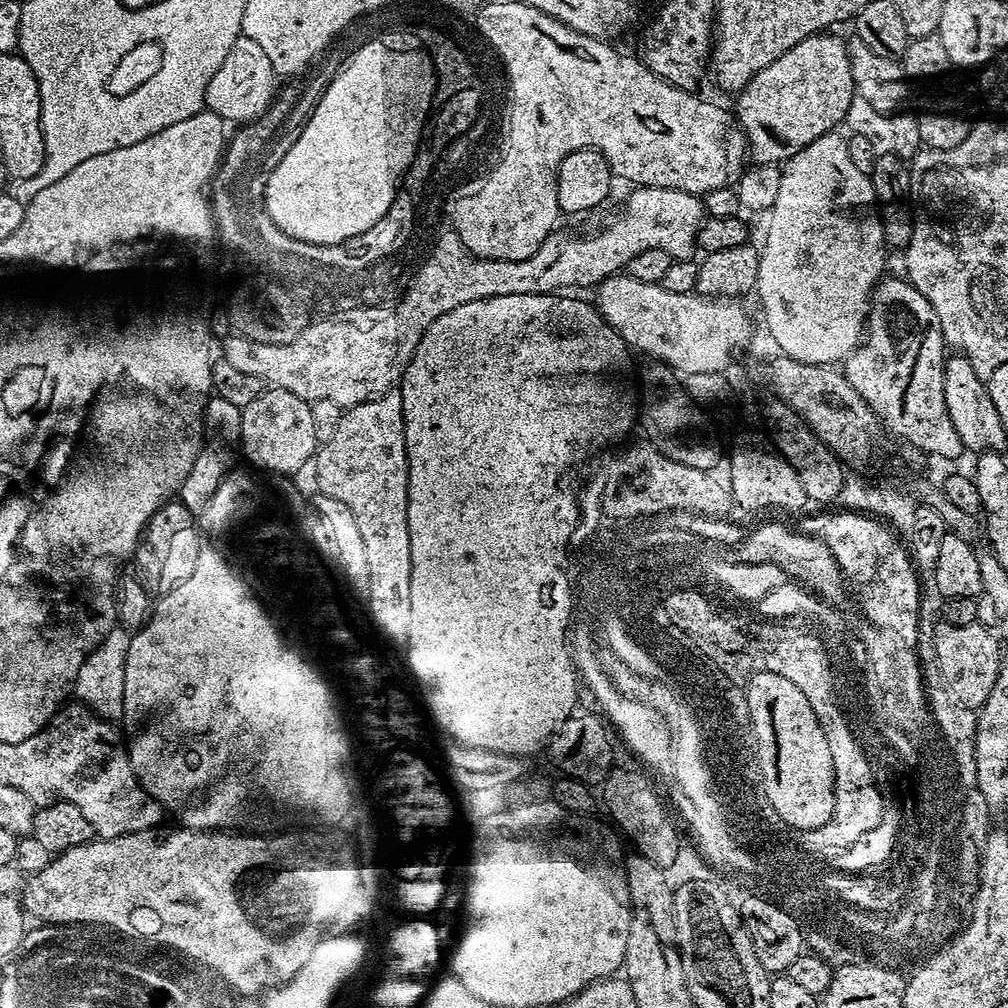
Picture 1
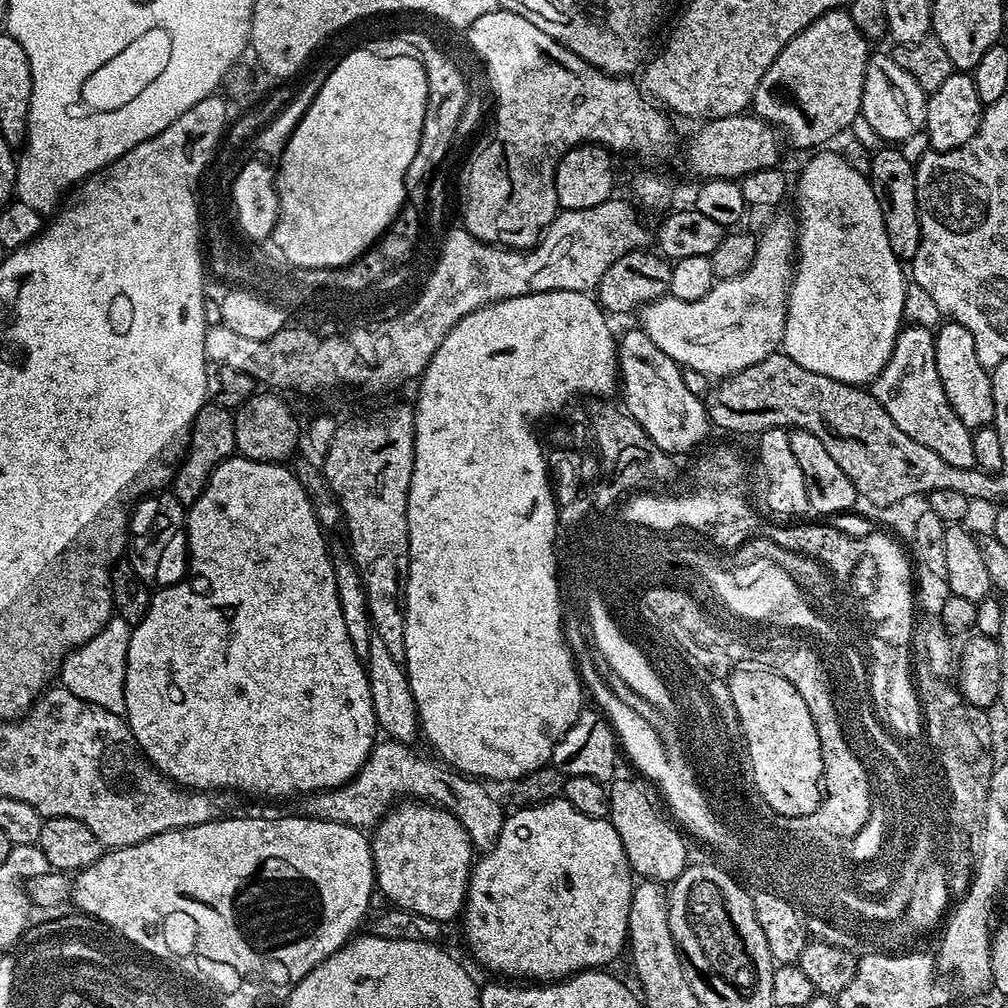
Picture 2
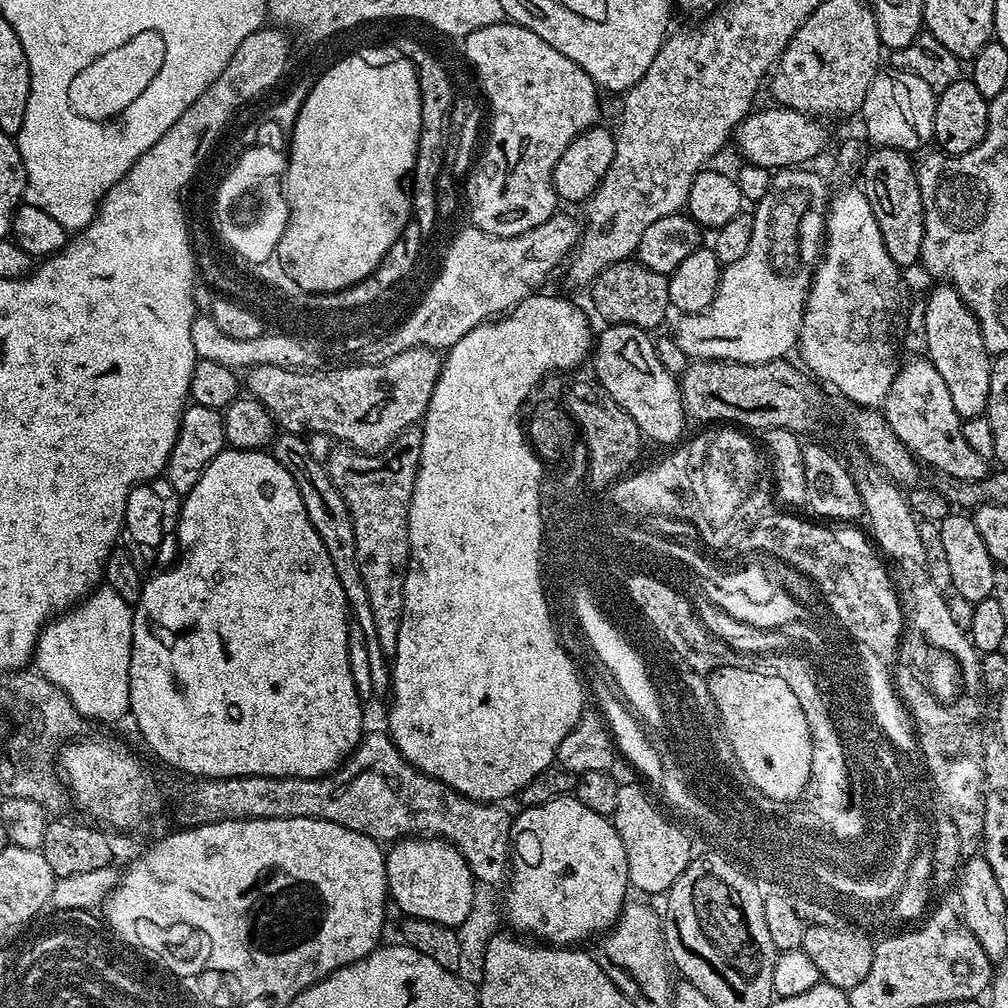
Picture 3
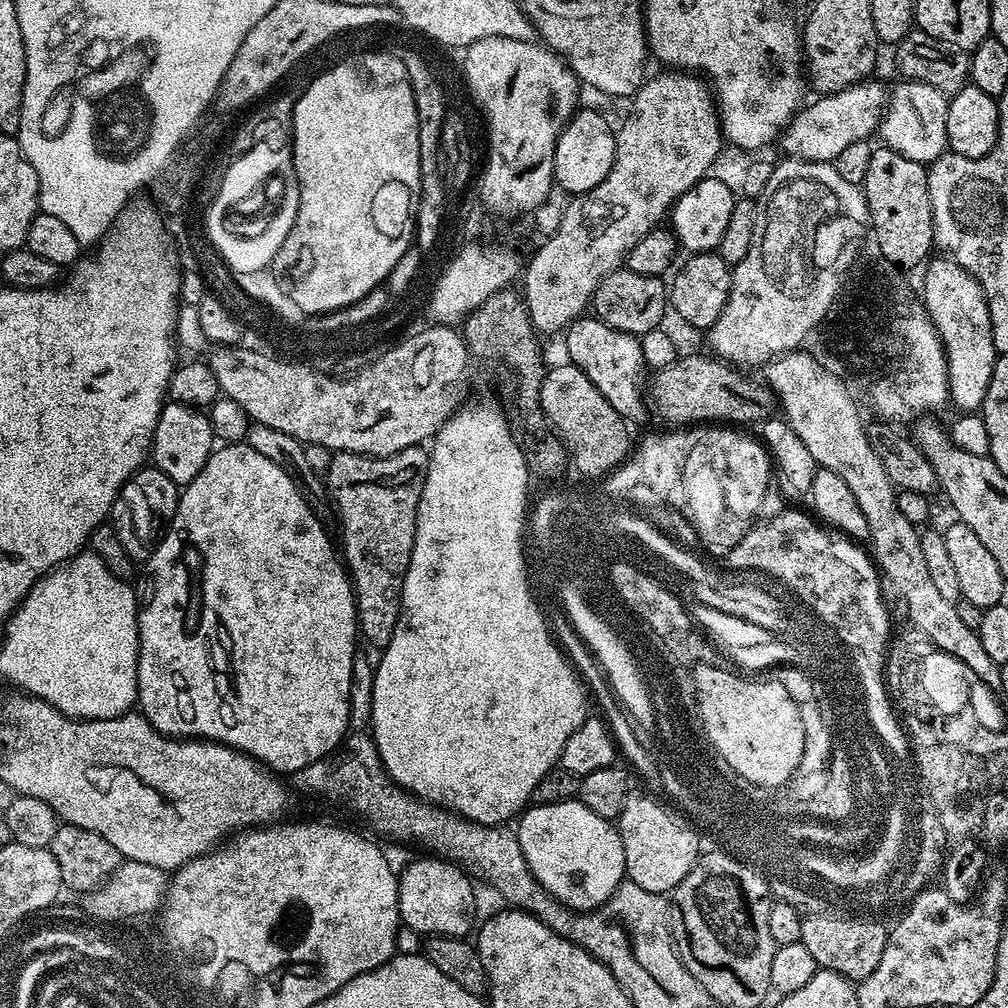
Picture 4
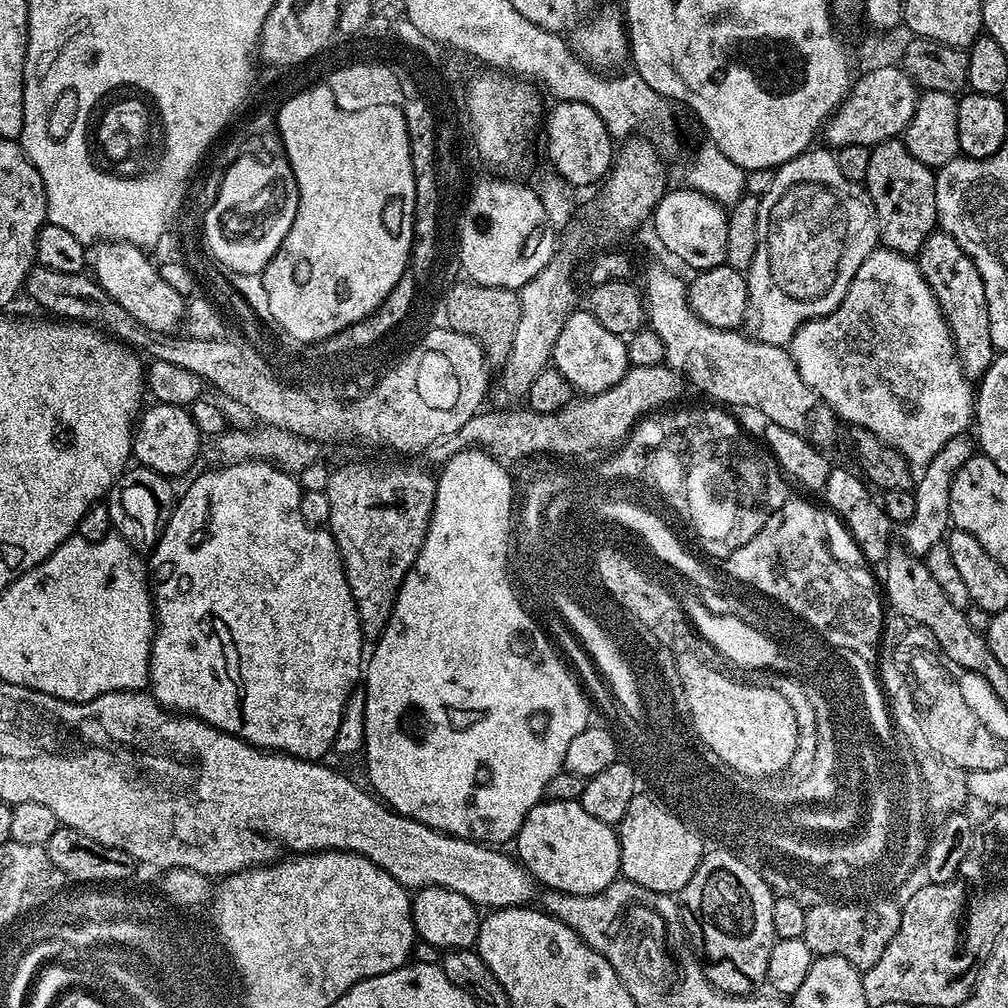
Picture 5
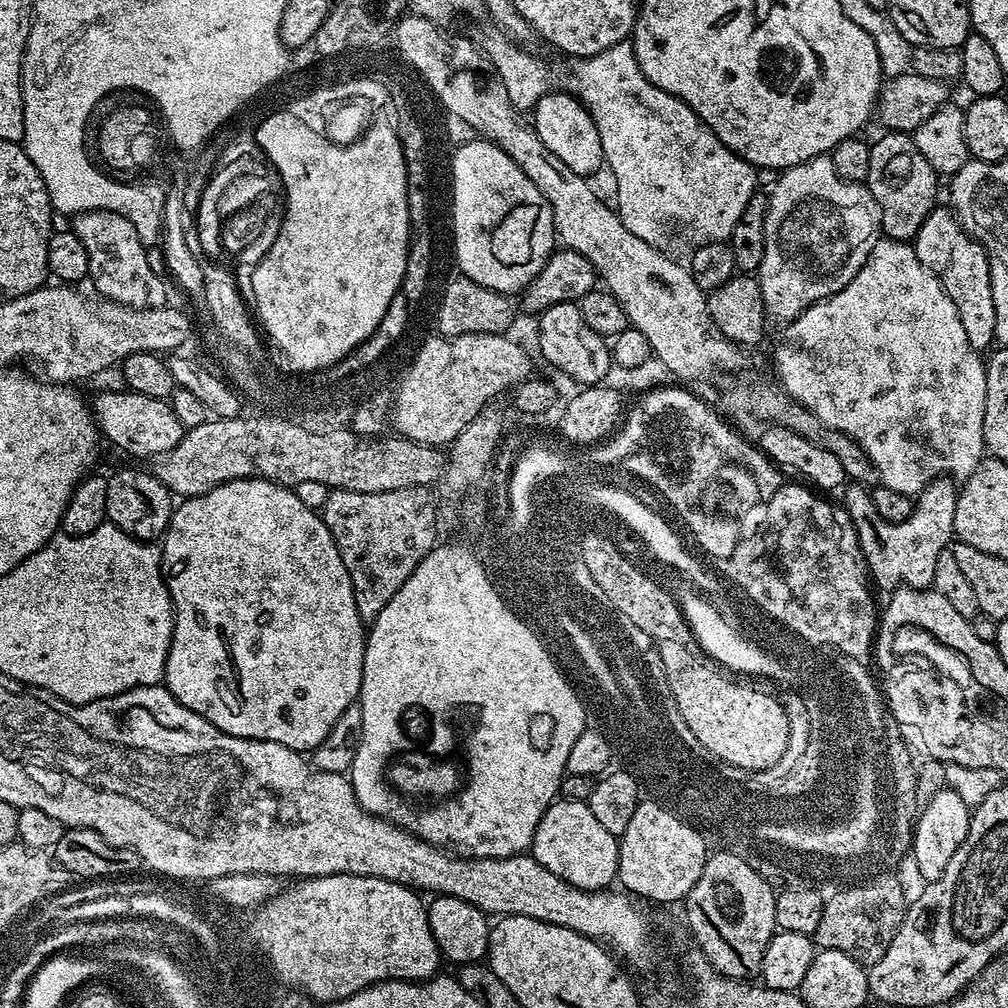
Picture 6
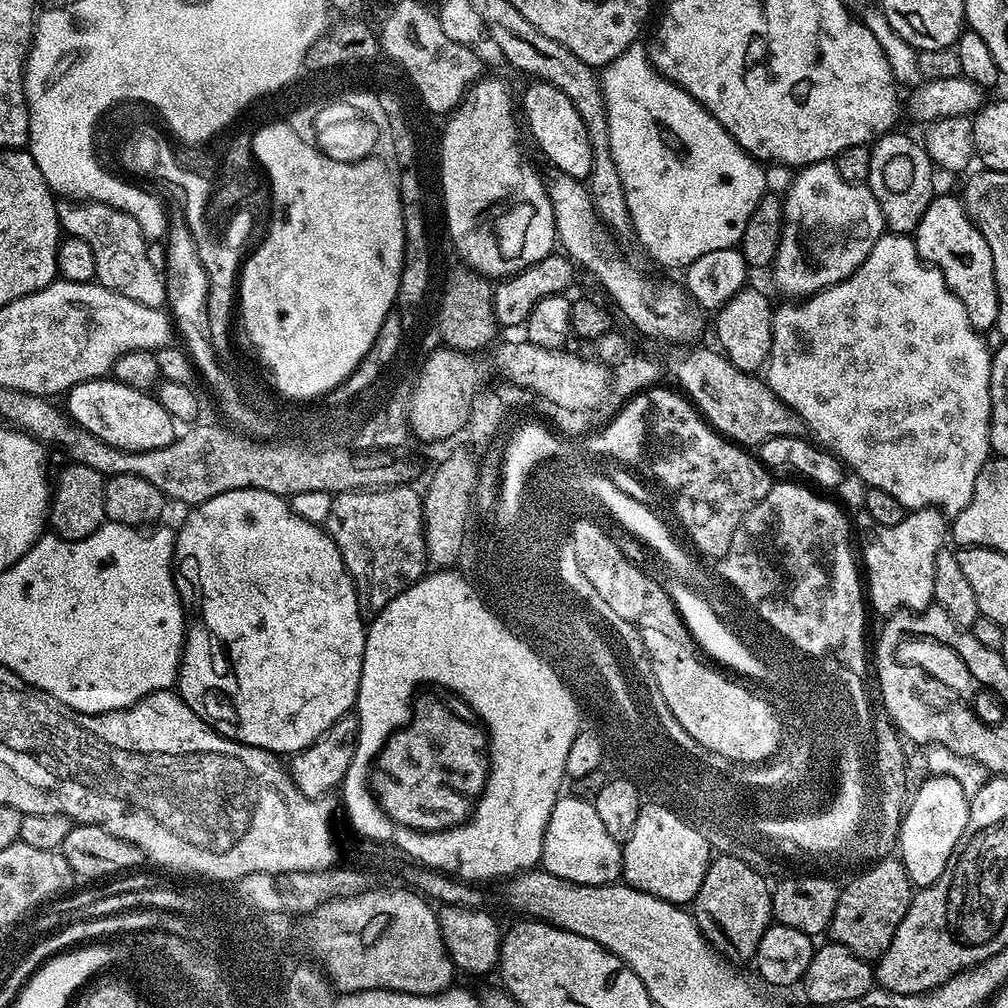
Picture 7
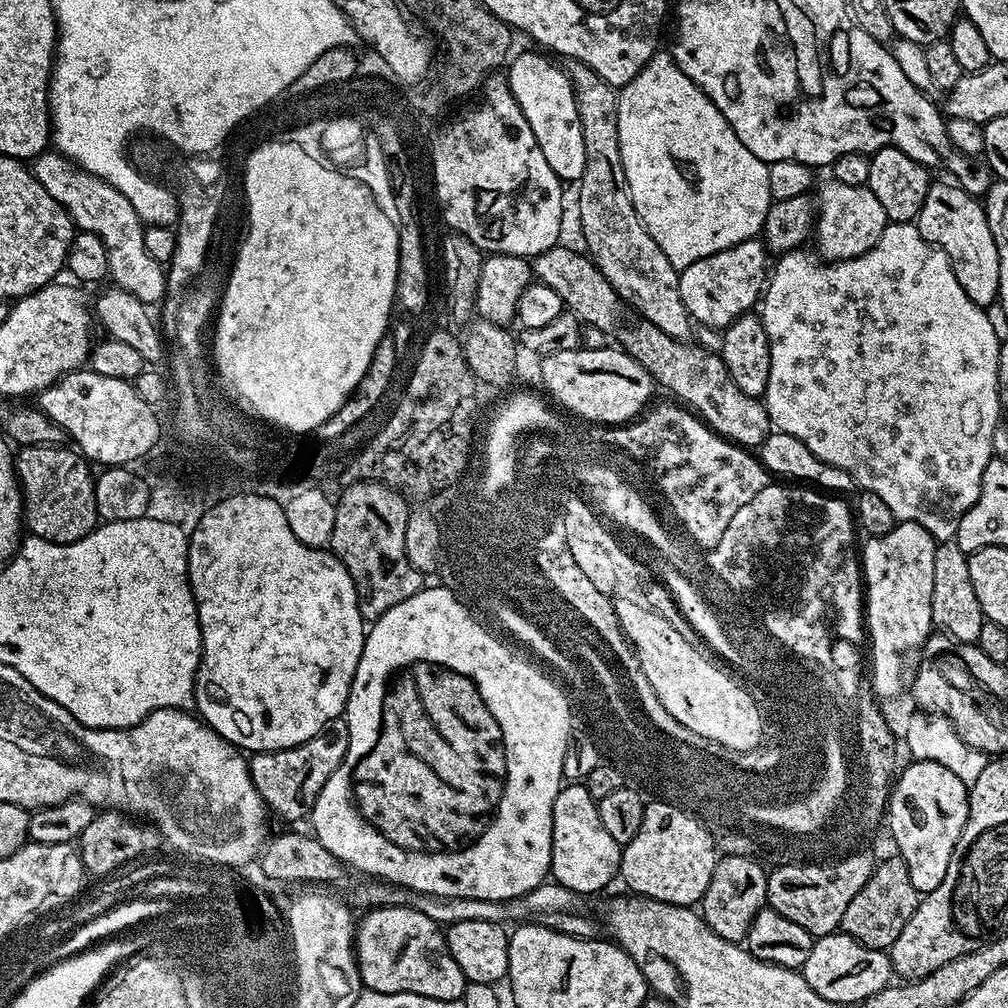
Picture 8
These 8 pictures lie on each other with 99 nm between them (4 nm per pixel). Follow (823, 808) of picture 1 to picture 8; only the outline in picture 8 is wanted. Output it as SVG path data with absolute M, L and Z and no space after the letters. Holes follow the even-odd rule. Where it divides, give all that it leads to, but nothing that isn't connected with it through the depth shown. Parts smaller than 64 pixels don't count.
M617 599L614 607L621 632L632 645L638 662L642 662L646 682L650 682L658 702L676 721L686 726L686 730L694 730L694 734L702 734L702 737L730 750L753 748L758 740L758 724L744 710L744 700L740 697L743 688L738 684L732 687L731 678L723 672L725 669L719 663L711 664L713 661L696 650L684 632L672 629L670 622L658 618L654 610L646 610L641 604L622 599Z

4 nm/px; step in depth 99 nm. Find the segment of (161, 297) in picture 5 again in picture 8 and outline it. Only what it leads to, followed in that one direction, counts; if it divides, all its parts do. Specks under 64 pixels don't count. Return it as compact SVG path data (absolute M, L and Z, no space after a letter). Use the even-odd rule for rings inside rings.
M45 150L37 156L31 169L38 182L46 186L46 194L50 194L54 202L68 211L73 225L79 231L98 234L98 238L102 238L102 246L106 246L111 283L126 290L126 294L134 294L134 298L146 305L159 305L168 290L166 268L165 265L154 262L154 258L150 258L146 251L146 225L138 218L134 206L130 206L126 194L114 190L110 182L84 171L70 158L55 150Z

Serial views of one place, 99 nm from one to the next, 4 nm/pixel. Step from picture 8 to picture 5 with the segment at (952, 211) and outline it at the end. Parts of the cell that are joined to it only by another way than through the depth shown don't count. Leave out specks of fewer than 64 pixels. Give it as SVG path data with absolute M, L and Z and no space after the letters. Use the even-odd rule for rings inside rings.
M934 230L926 238L918 253L918 263L922 278L926 278L948 324L964 376L967 380L979 382L996 359L998 350L990 338L990 314L978 266L974 266L966 250L962 250L962 246L942 230Z

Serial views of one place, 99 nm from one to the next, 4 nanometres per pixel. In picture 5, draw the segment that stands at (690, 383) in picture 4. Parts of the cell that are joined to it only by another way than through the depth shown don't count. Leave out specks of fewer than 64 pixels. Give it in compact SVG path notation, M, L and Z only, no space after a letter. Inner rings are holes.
M667 363L658 366L629 367L628 373L617 384L610 386L610 390L573 398L568 403L563 404L557 412L533 412L527 406L521 406L517 412L481 411L474 418L470 418L470 422L466 422L466 426L462 426L462 430L454 430L454 434L450 434L446 438L438 438L438 442L434 442L427 448L426 456L428 456L430 463L436 464L435 466L443 466L451 456L458 454L463 448L477 446L501 462L520 460L523 456L536 456L539 452L549 452L552 456L588 456L591 452L604 451L607 453L627 440L629 432L649 414L655 414L683 401L680 399L684 396L684 388L686 389L684 377L674 369L669 368Z

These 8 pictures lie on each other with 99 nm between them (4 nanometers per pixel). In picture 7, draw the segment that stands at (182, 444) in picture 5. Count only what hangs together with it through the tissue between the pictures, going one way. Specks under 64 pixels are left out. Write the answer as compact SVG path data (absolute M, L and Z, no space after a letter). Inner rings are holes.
M111 378L82 382L67 392L66 400L66 412L72 420L90 434L96 435L102 442L122 451L152 451L167 446L178 436L177 425L172 416L162 410L155 395L139 392Z

